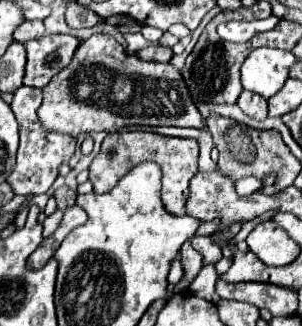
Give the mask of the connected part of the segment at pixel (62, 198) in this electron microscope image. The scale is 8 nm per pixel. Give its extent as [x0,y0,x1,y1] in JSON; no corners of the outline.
[52,187,76,211]

